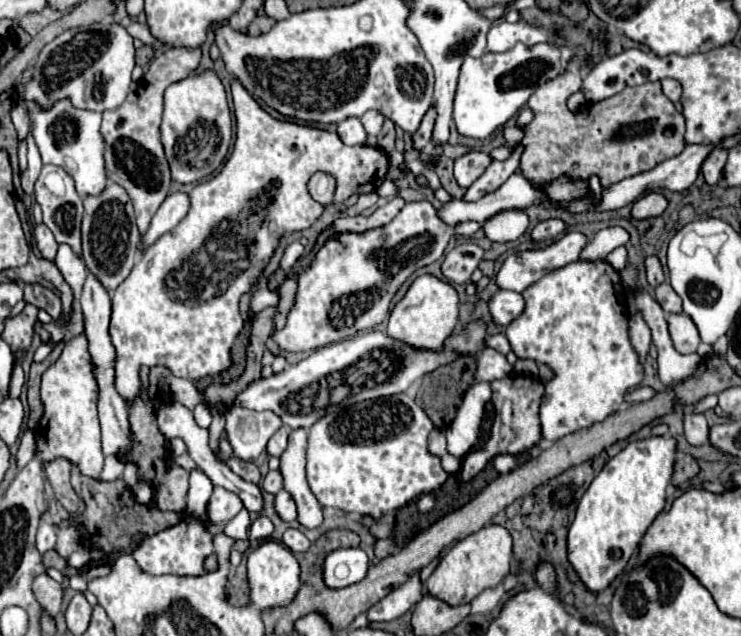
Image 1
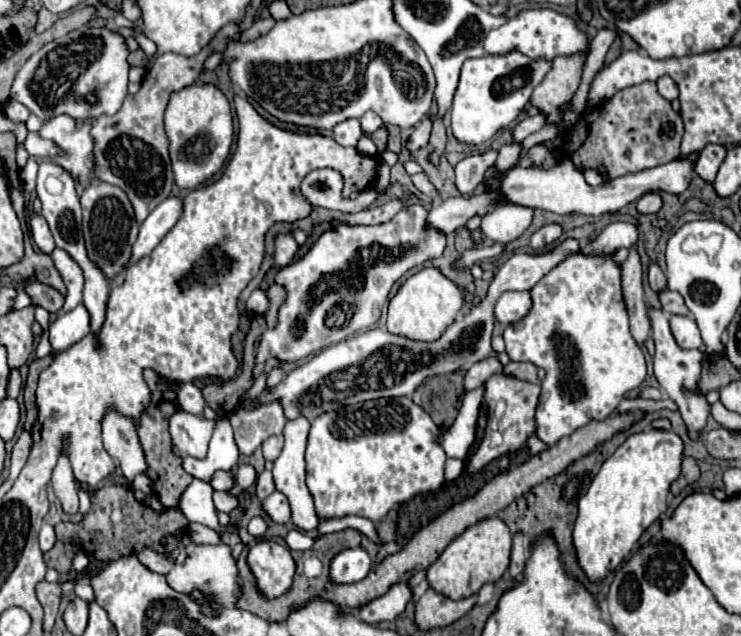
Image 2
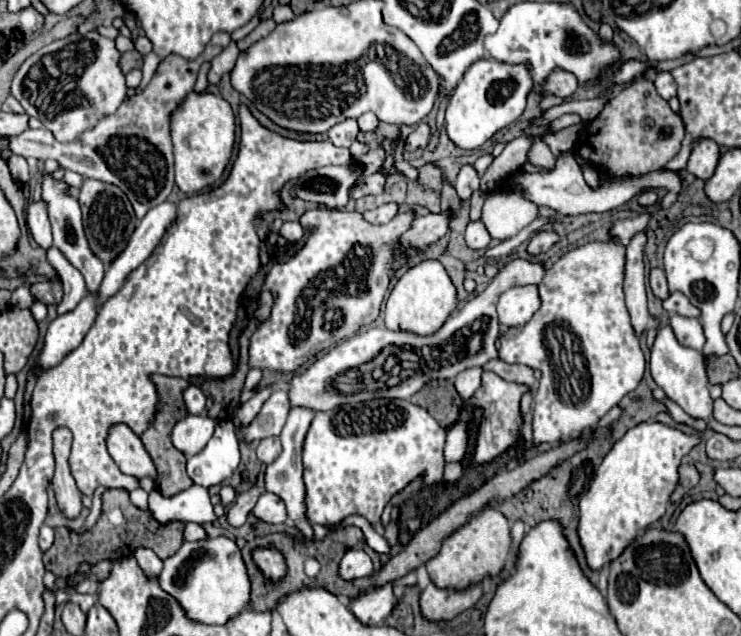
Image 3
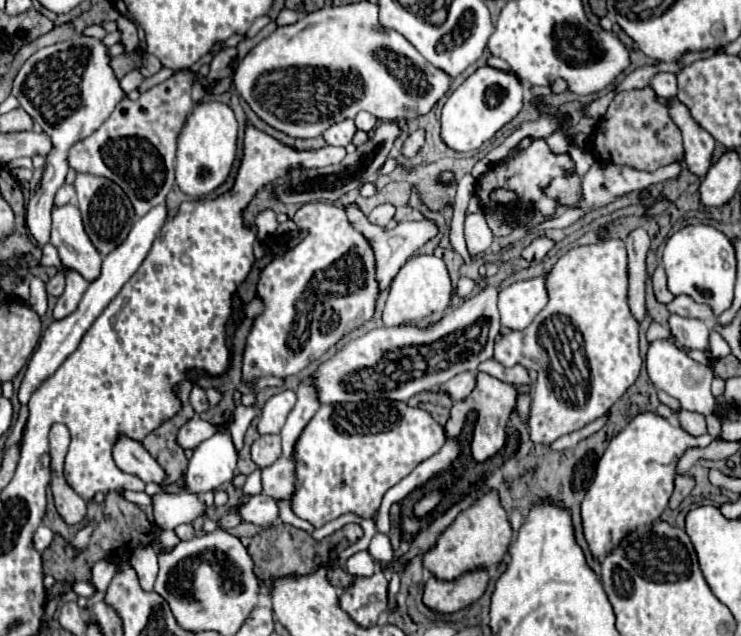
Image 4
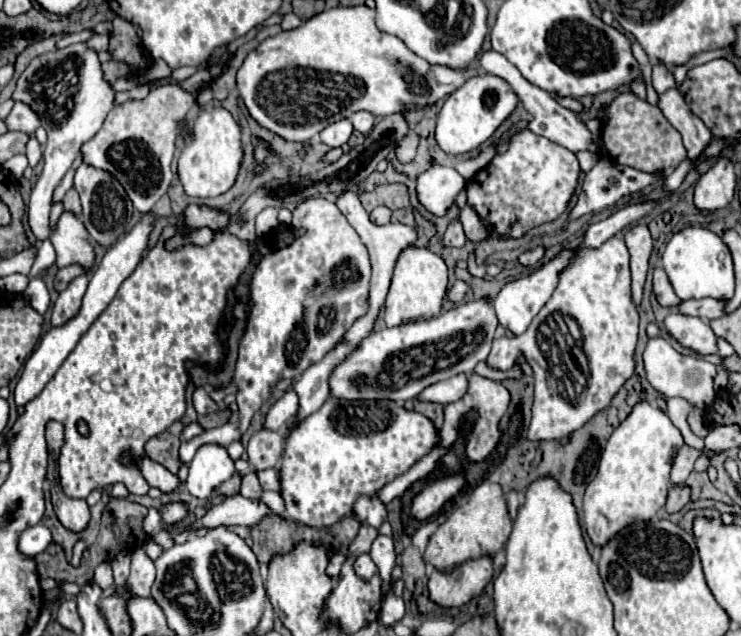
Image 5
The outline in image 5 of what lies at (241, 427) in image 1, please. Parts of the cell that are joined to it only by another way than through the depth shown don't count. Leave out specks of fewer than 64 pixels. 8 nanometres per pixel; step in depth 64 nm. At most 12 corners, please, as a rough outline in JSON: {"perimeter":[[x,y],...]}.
{"perimeter":[[288,390],[268,410],[264,428],[278,430],[298,410],[298,394]]}

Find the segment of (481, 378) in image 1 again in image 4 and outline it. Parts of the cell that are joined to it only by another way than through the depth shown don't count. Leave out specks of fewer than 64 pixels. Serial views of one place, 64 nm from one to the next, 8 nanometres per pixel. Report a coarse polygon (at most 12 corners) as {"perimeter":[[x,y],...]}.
{"perimeter":[[462,372],[438,386],[452,400],[464,400],[476,384],[472,372]]}

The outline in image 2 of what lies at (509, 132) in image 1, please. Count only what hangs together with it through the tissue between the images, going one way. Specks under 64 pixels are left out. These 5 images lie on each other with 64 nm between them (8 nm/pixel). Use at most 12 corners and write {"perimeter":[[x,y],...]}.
{"perimeter":[[538,112],[514,126],[514,140],[522,142],[546,124],[546,114]]}

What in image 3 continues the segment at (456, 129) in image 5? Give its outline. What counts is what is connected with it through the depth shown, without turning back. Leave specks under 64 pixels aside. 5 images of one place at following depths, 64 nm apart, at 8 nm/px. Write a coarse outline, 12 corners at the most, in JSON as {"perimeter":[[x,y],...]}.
{"perimeter":[[474,62],[446,106],[462,150],[516,122],[534,86],[526,64]]}

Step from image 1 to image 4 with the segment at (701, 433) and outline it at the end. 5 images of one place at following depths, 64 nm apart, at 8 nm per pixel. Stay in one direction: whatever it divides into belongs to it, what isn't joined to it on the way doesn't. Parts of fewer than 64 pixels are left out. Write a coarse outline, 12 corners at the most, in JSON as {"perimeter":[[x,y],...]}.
{"perimeter":[[654,340],[646,370],[684,410],[714,412],[714,372],[668,340]]}

